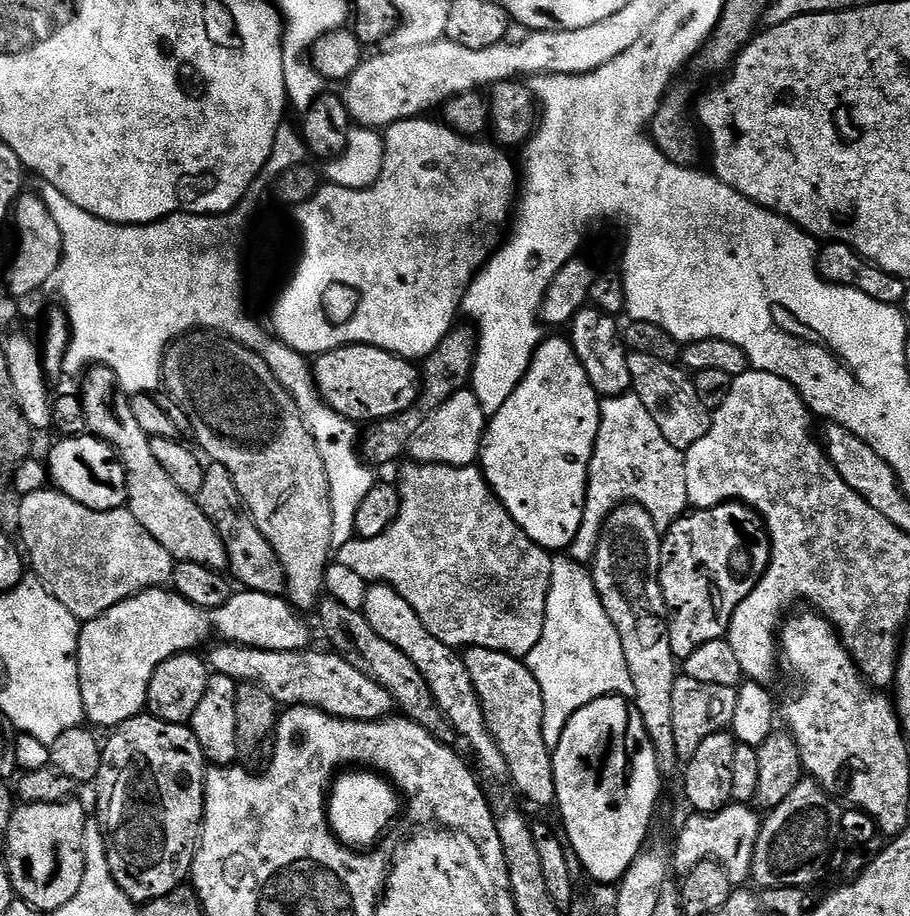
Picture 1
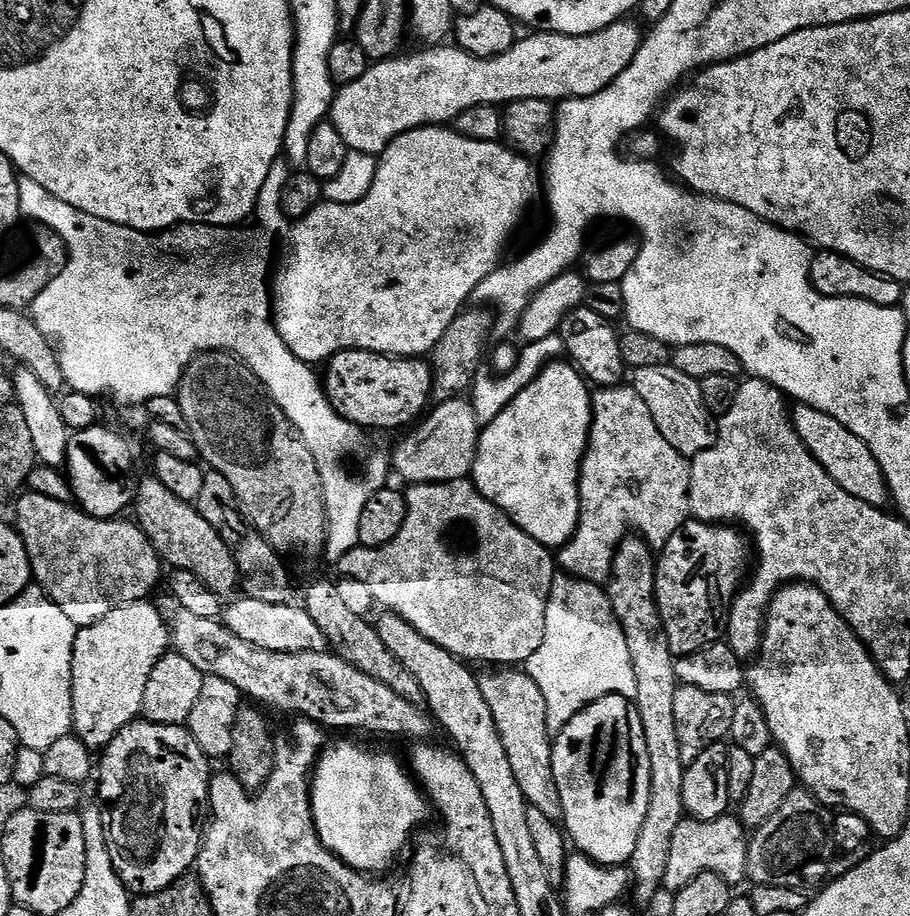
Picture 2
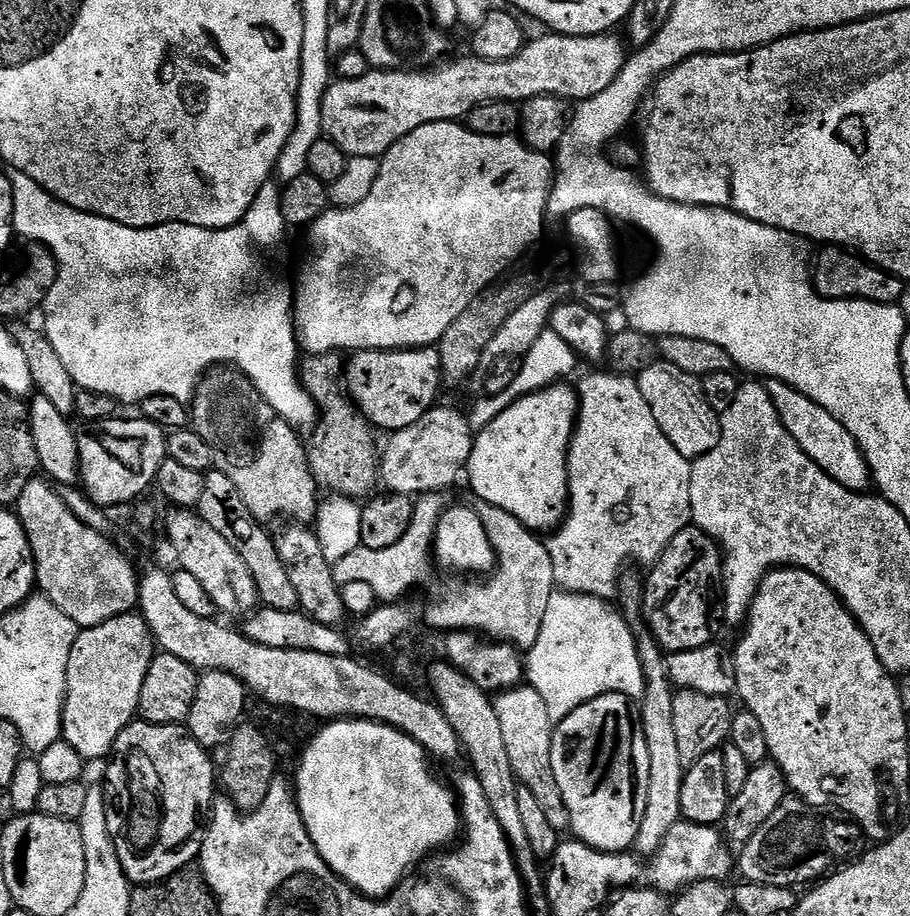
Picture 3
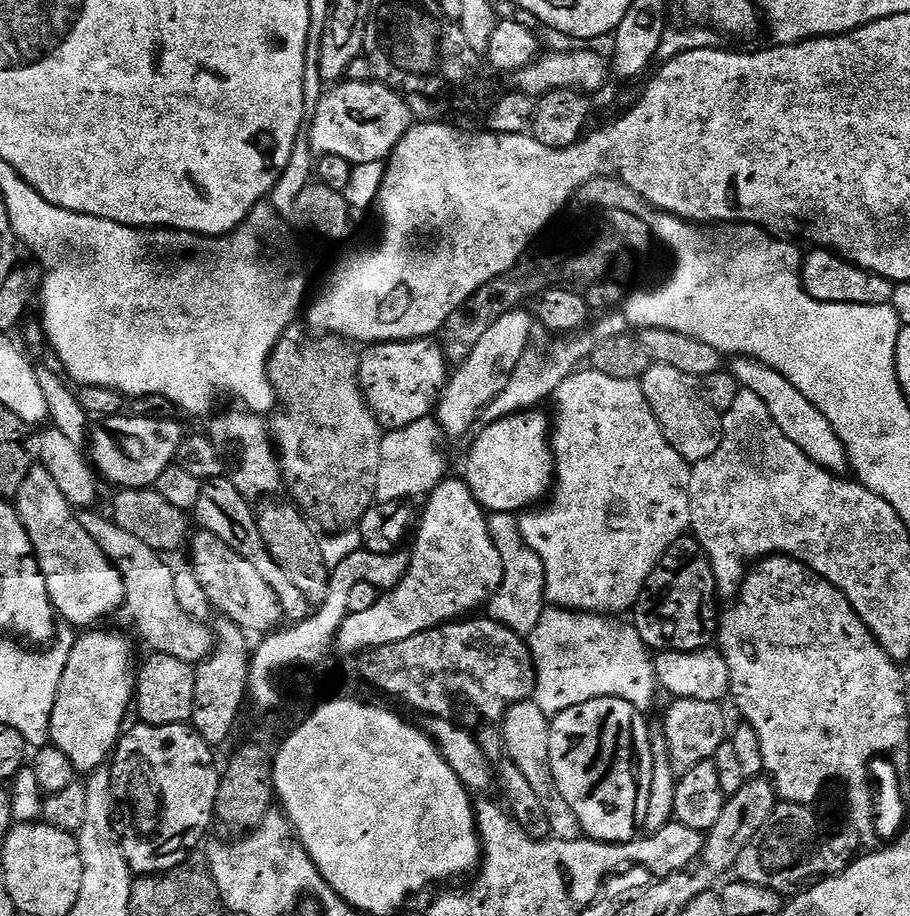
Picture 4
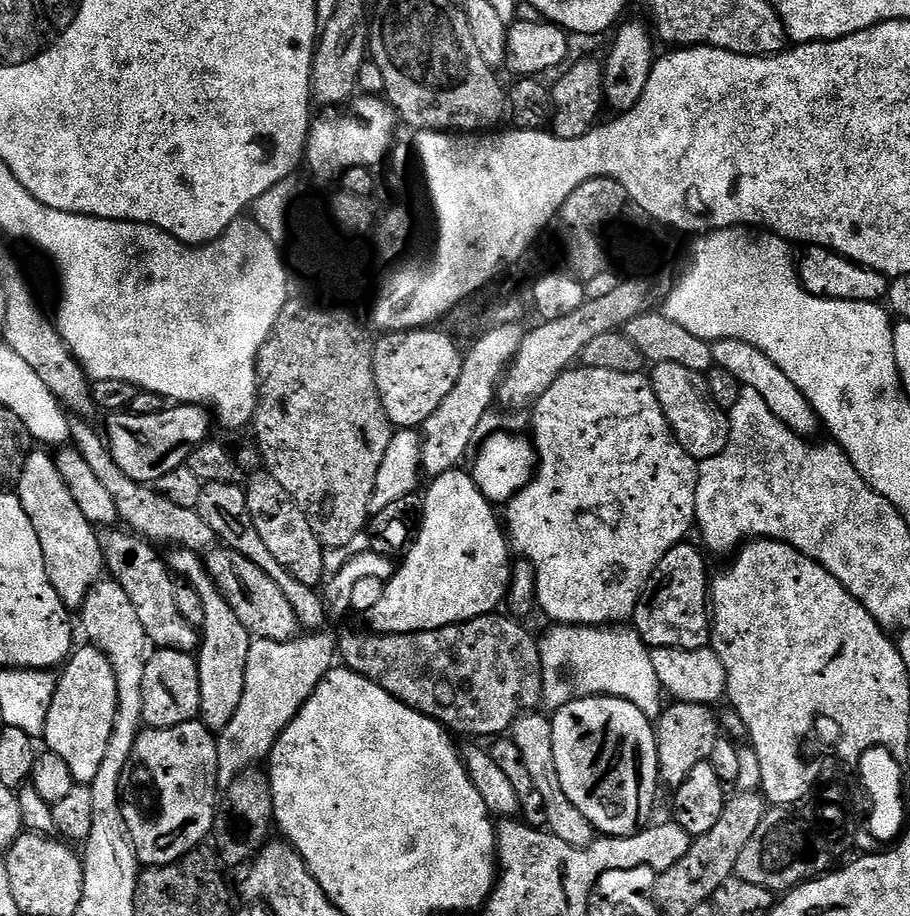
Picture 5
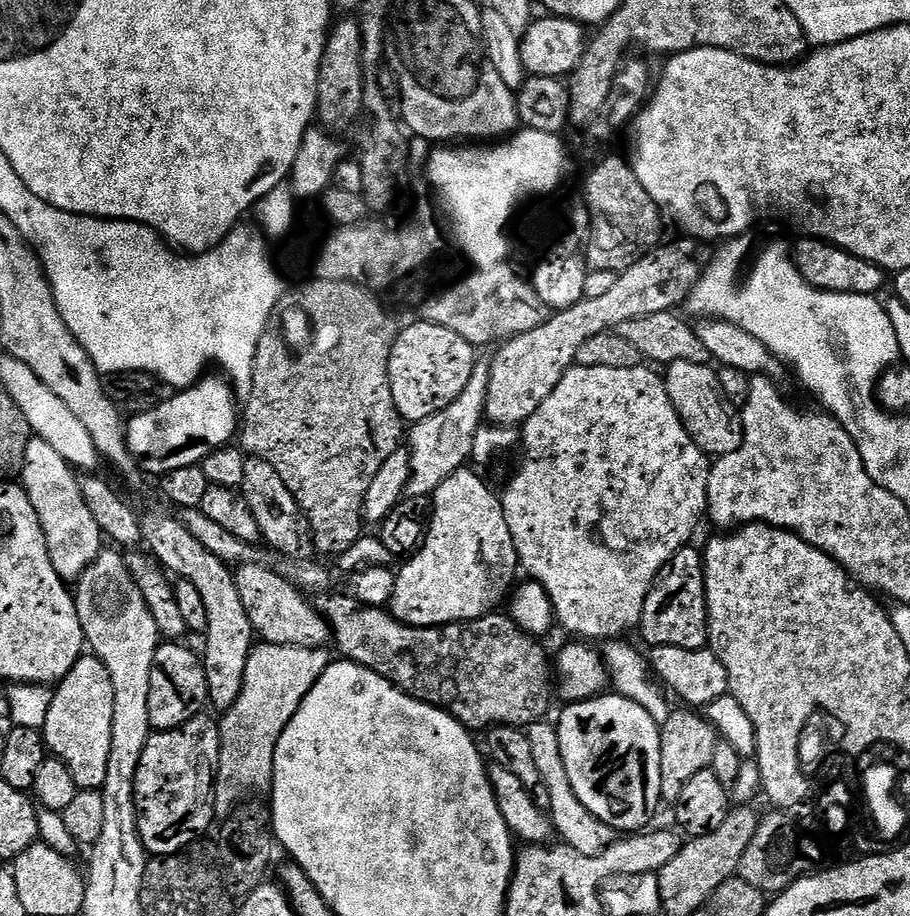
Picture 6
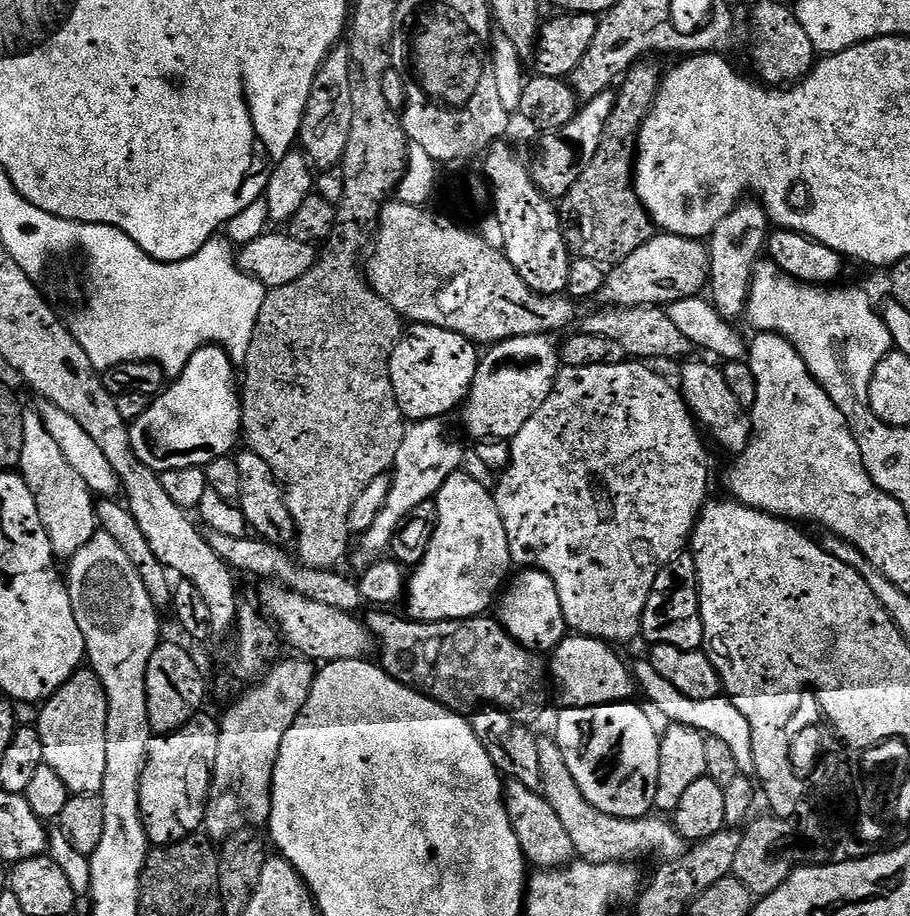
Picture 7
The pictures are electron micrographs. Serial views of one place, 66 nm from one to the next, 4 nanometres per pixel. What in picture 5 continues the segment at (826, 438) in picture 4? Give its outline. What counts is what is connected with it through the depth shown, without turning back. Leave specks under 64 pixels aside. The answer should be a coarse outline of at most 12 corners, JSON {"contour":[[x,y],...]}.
{"contour":[[717,340],[713,365],[758,390],[791,432],[821,431],[802,390],[741,340]]}

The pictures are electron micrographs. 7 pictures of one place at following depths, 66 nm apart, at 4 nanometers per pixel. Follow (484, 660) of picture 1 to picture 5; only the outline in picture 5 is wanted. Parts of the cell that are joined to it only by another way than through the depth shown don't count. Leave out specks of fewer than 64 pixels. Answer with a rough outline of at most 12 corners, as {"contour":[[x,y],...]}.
{"contour":[[520,717],[510,738],[542,794],[553,836],[575,848],[592,823],[566,798],[554,766],[552,721]]}

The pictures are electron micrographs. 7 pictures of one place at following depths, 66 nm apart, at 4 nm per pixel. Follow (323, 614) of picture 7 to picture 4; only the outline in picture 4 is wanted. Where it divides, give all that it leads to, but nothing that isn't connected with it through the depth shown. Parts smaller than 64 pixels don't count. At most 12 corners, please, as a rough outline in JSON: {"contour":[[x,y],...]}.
{"contour":[[191,537],[192,573],[208,604],[249,634],[282,609],[266,578],[222,538]]}

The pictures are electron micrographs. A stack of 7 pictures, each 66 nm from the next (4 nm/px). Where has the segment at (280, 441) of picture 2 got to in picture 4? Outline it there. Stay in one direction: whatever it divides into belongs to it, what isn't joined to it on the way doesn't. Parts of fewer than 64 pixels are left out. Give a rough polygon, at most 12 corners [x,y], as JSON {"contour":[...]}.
{"contour":[[213,415],[206,435],[234,486],[256,502],[285,478],[269,421]]}

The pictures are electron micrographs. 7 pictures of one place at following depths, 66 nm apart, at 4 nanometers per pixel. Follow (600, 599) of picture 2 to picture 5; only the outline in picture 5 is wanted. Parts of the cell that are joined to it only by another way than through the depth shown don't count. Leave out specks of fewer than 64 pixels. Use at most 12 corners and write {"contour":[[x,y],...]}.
{"contour":[[552,626],[538,640],[552,710],[617,696],[662,711],[652,653],[628,626]]}

